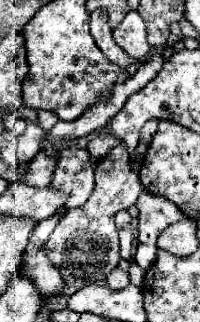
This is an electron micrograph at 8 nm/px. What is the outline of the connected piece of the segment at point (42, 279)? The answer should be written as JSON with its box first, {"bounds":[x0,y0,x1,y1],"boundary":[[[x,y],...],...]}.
{"bounds":[18,209,68,293],"boundary":[[[60,209],[58,213],[40,221],[34,227],[30,241],[28,241],[28,247],[26,247],[26,253],[24,253],[22,267],[18,269],[18,273],[30,275],[34,279],[34,283],[46,293],[54,293],[54,291],[60,291],[64,287],[64,279],[62,279],[60,271],[52,265],[52,261],[48,261],[48,255],[44,253],[44,245],[46,245],[50,233],[56,229],[60,217],[66,211],[68,209]]]}

